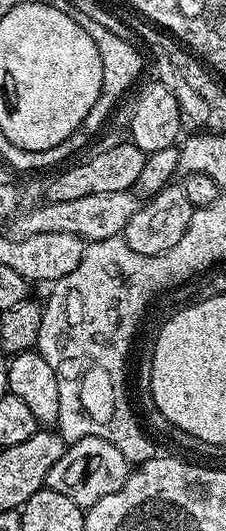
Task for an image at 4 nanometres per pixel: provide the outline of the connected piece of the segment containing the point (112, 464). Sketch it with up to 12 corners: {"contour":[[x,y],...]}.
{"contour":[[71,444],[45,488],[89,508],[125,484],[123,448]]}

